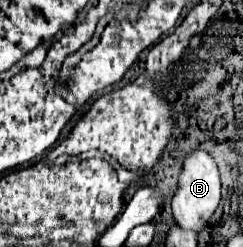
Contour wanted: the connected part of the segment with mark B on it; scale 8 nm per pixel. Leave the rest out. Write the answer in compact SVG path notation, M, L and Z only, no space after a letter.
M196 149L184 159L184 165L182 165L182 171L180 171L180 177L178 177L178 187L176 187L176 193L172 197L174 219L184 229L200 231L200 229L206 227L206 223L212 217L212 213L218 207L218 203L220 203L218 167L216 167L214 159L206 151Z

